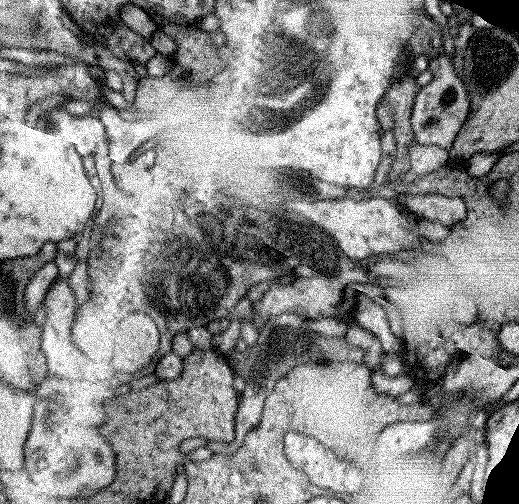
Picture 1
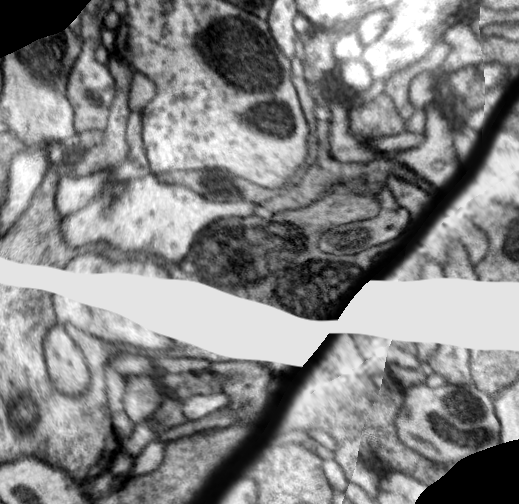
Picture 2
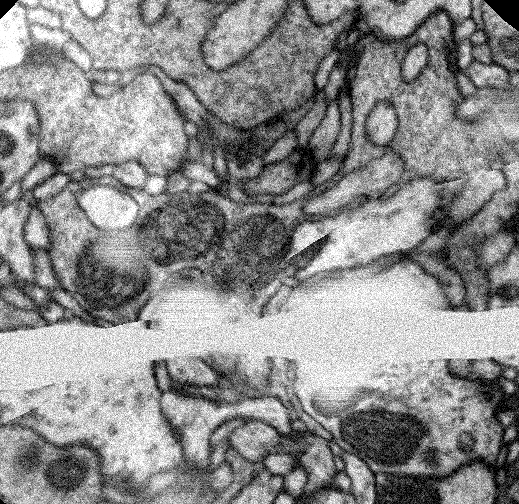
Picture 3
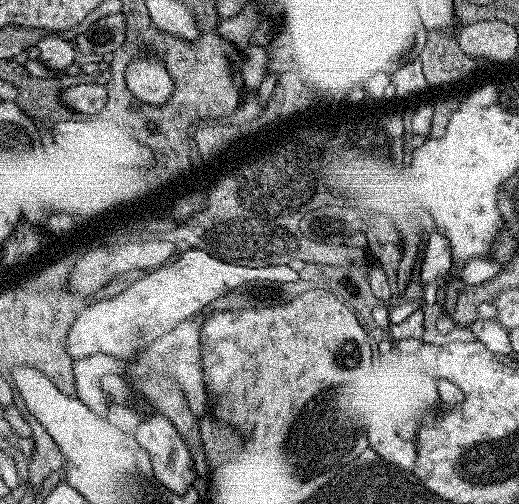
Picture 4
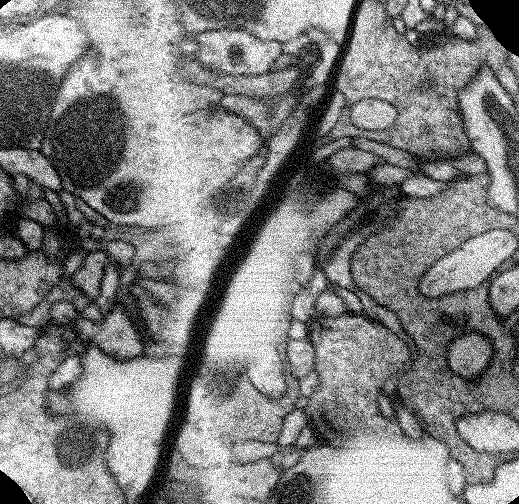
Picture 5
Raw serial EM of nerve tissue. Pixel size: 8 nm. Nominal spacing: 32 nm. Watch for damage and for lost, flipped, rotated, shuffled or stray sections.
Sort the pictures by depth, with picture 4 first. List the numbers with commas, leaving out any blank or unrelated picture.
4, 5, 2, 3, 1

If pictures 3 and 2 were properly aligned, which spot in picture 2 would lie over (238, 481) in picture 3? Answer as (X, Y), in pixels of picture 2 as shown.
(407, 73)

